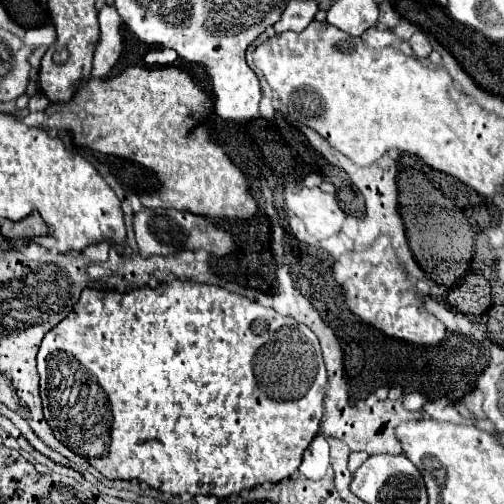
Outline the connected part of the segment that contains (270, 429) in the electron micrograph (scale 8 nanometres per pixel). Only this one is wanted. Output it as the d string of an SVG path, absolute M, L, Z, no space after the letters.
M179 279L173 283L161 283L157 289L141 287L127 293L85 289L73 313L69 313L65 321L61 321L45 335L37 355L37 369L41 377L43 413L47 423L53 427L53 433L65 447L87 459L107 479L137 479L163 493L215 495L217 499L239 495L243 489L253 489L255 485L263 485L265 481L279 483L299 469L303 451L309 447L319 431L327 383L327 371L323 365L319 341L307 325L299 325L297 321L283 315L279 317L273 309L261 307L259 303L217 285Z

